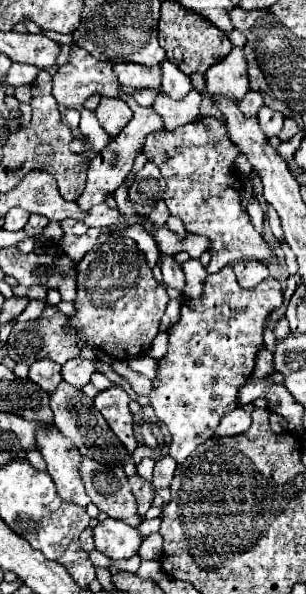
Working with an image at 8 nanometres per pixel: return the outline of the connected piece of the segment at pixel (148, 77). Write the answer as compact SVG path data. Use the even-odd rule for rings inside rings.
M124 62L114 66L114 74L118 76L122 86L128 88L158 88L162 80L160 66L142 66L134 62Z

